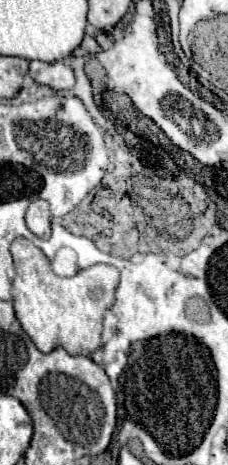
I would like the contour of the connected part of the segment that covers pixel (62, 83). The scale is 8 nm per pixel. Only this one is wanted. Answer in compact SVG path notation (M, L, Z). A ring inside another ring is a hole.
M33 60L33 62L29 62L29 76L37 84L49 86L53 90L71 90L75 84L73 70L65 62L45 64L45 62Z

